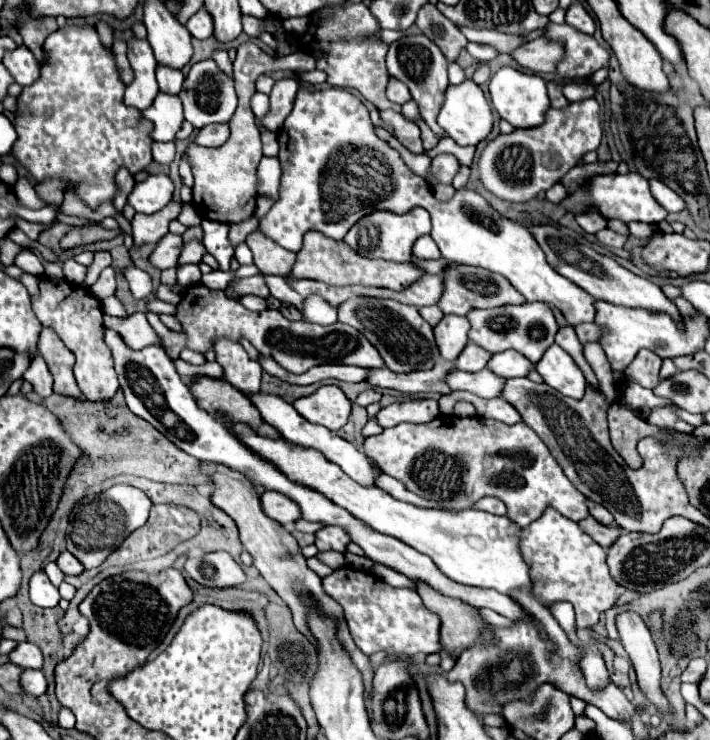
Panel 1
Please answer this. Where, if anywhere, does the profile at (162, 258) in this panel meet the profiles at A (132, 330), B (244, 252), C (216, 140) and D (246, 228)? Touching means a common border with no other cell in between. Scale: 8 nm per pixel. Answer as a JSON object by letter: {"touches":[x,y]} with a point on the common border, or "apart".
{"A":"apart","B":"apart","C":"apart","D":"apart"}

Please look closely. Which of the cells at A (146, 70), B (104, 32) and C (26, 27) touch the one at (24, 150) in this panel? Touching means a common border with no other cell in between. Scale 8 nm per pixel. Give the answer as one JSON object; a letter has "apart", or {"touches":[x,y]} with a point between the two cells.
{"A":{"touches":[129,105]},"B":{"touches":[100,40]},"C":{"touches":[44,44]}}

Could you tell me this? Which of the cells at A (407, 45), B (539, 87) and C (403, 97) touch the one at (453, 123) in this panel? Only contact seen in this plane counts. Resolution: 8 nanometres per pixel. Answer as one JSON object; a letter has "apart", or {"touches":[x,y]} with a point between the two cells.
{"A":{"touches":[439,113]},"B":{"touches":[492,108]},"C":"apart"}

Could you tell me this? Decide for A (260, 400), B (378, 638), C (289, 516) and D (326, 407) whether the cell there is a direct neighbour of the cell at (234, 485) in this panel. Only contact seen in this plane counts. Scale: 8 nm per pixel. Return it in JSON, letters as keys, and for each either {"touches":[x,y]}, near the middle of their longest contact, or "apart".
{"A":"apart","B":{"touches":[344,618]},"C":{"touches":[270,516]},"D":"apart"}

